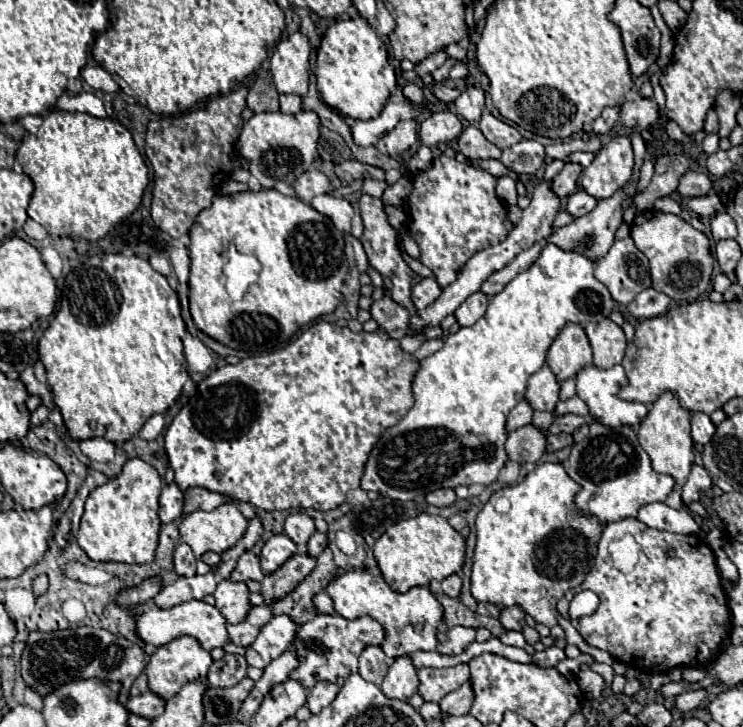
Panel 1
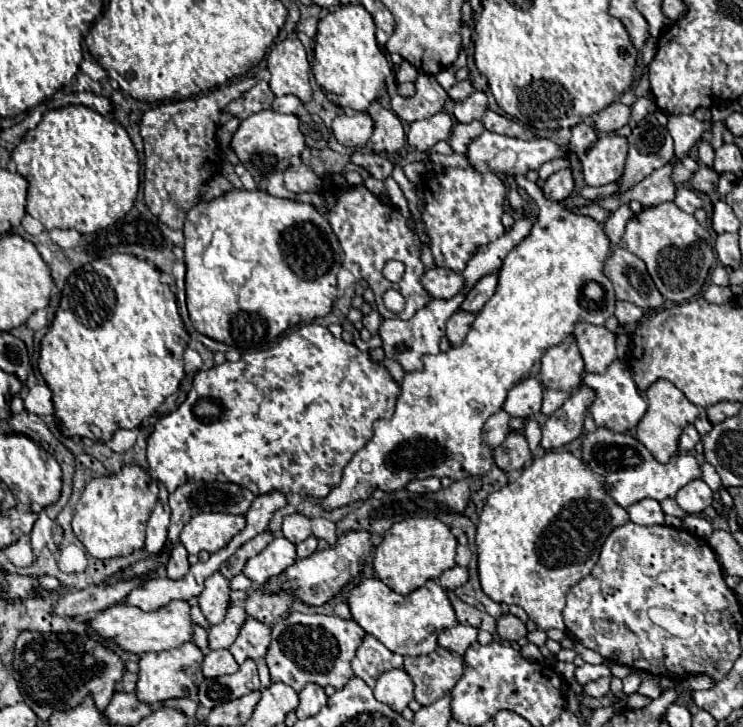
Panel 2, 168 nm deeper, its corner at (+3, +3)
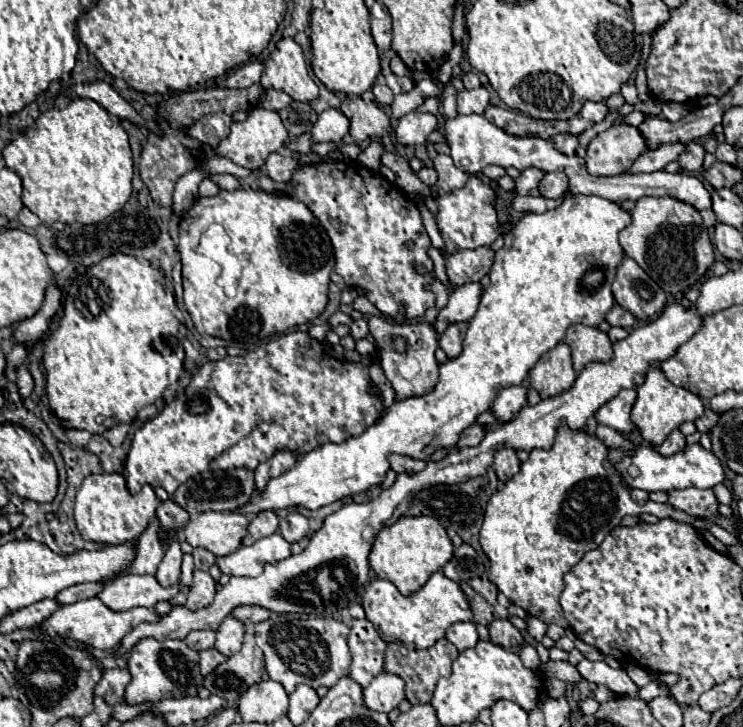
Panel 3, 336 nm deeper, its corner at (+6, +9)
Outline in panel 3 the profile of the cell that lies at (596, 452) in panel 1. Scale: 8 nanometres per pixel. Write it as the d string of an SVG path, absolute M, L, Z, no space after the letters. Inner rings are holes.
M700 443L686 445L682 451L670 455L670 457L662 457L652 447L646 447L646 445L638 445L634 455L630 455L630 457L624 455L618 449L610 449L610 457L608 459L614 463L614 467L622 475L624 483L628 483L630 487L636 487L636 489L644 489L644 491L668 493L672 489L686 489L686 487L710 489L710 487L714 487L714 485L724 481L724 467L722 467L720 459L716 459L716 455L712 451L708 451L708 449L704 449ZM632 463L640 469L640 477L636 477L636 479L628 475L628 467Z

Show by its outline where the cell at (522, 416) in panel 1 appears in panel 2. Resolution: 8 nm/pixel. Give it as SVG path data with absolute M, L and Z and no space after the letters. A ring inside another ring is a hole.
M501 409L499 413L495 413L495 415L485 423L485 441L487 441L487 445L497 447L497 445L503 443L503 439L505 439L507 433L509 433L509 421L511 421L511 415Z

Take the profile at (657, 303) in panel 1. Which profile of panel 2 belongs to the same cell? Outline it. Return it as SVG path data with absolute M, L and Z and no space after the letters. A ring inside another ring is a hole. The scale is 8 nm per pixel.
M617 301L615 317L619 319L621 325L637 323L637 321L641 321L645 315L647 315L647 309L639 307L639 305L635 305L635 303L629 303L629 301Z

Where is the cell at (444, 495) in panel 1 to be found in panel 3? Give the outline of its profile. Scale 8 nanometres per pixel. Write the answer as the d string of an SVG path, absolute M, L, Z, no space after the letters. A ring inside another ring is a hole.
M392 455L390 457L390 465L396 473L418 473L426 467L424 461L420 459L412 459L408 455Z

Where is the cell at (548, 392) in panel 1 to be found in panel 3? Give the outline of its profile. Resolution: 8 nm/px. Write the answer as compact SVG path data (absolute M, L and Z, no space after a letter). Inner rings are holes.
M516 385L516 387L506 387L500 391L500 395L494 399L490 411L494 413L498 423L508 423L512 421L518 411L526 405L526 387Z

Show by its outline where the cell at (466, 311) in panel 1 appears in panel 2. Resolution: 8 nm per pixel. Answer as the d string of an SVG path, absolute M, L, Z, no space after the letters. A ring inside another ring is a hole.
M461 309L451 315L451 319L447 321L447 339L451 341L451 345L459 345L465 339L473 321L475 321L475 313L467 313Z

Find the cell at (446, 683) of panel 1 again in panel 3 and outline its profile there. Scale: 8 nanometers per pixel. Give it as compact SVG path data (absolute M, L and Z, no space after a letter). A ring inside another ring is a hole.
M438 639L426 651L406 649L402 643L388 643L386 657L384 657L384 669L388 673L394 673L394 675L398 675L398 677L404 679L404 683L406 683L406 699L412 705L418 705L418 703L430 703L438 679L444 677L444 675L446 677L450 675L452 663L454 663L456 657L458 657L458 649L448 639Z

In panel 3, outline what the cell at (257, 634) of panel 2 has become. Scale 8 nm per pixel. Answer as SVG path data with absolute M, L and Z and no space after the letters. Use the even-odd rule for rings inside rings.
M228 615L228 619L224 619L224 623L220 623L220 627L216 629L214 649L218 649L226 657L234 655L242 647L242 635L244 635L244 625L236 621L232 615Z

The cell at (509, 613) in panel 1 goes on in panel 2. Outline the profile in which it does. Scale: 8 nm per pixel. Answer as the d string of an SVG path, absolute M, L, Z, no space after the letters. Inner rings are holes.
M505 613L503 617L497 619L497 633L501 635L501 639L517 641L517 639L527 635L527 627L519 617L515 617L511 613Z

